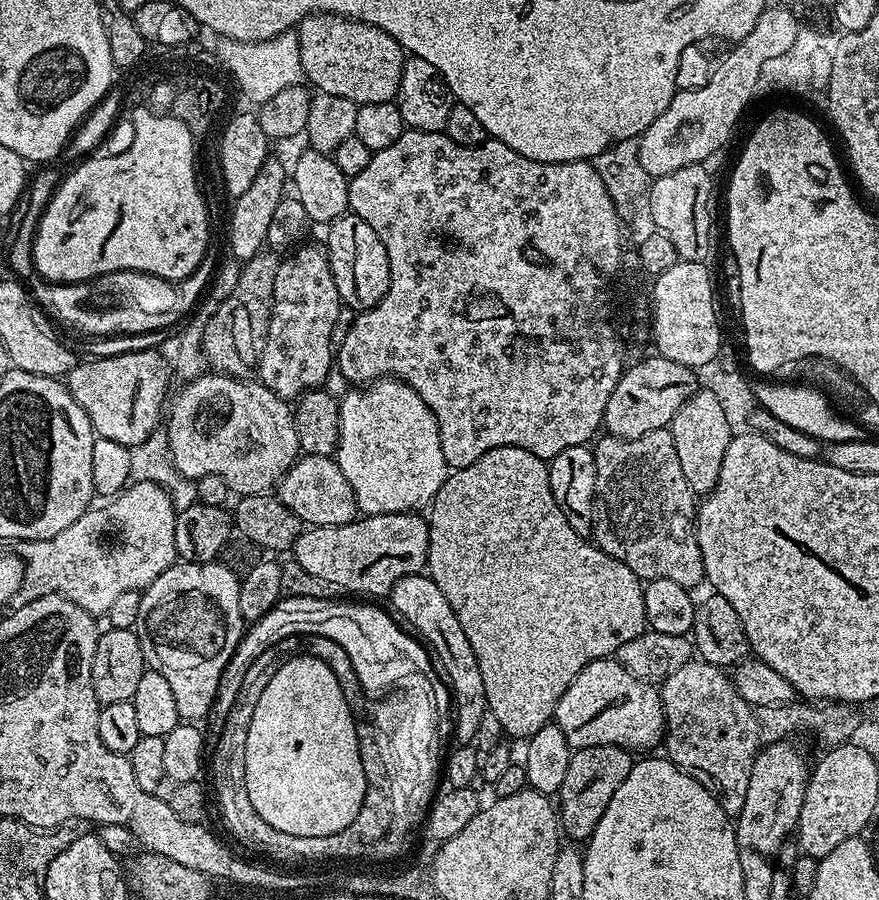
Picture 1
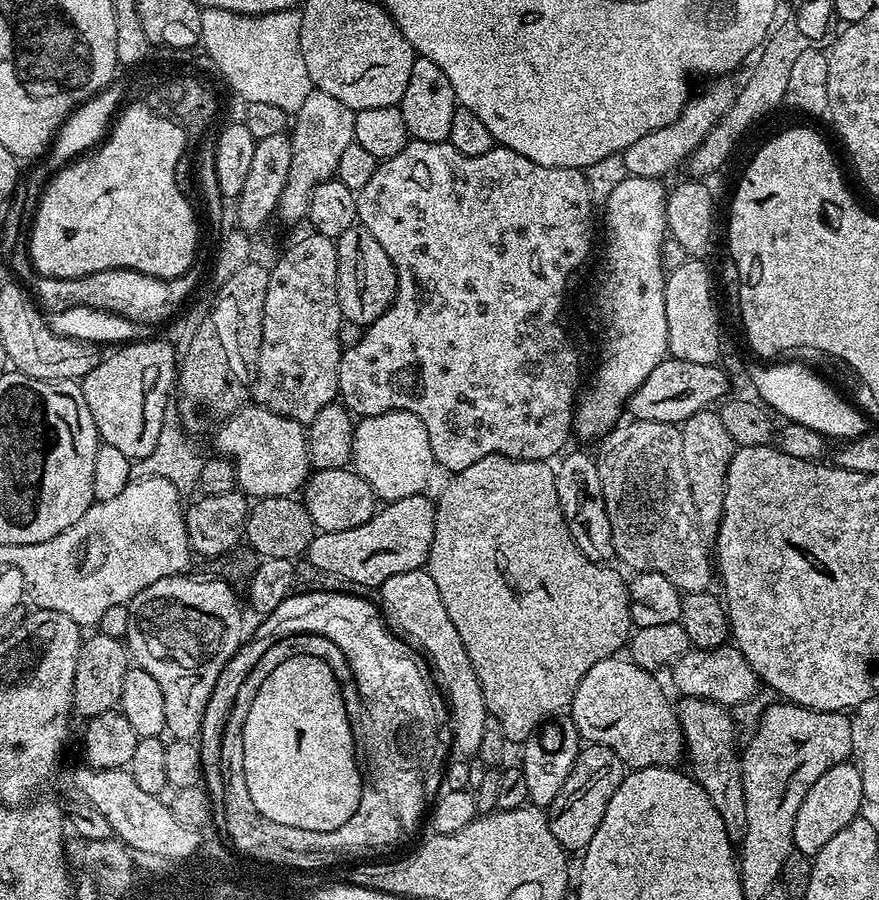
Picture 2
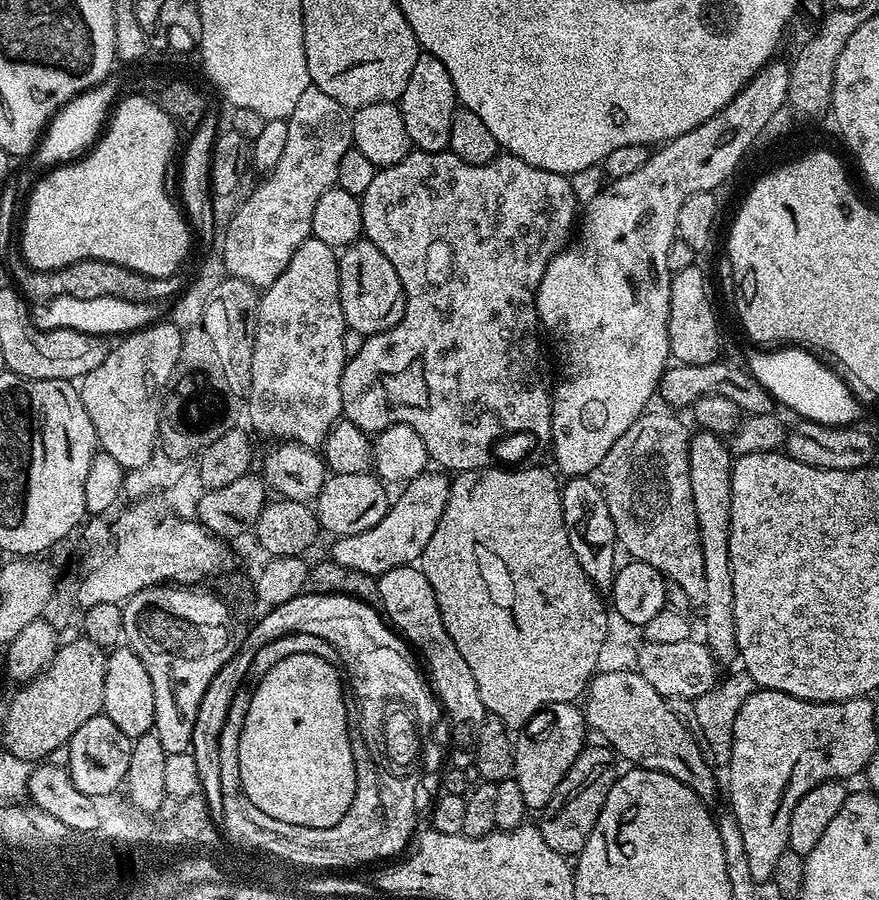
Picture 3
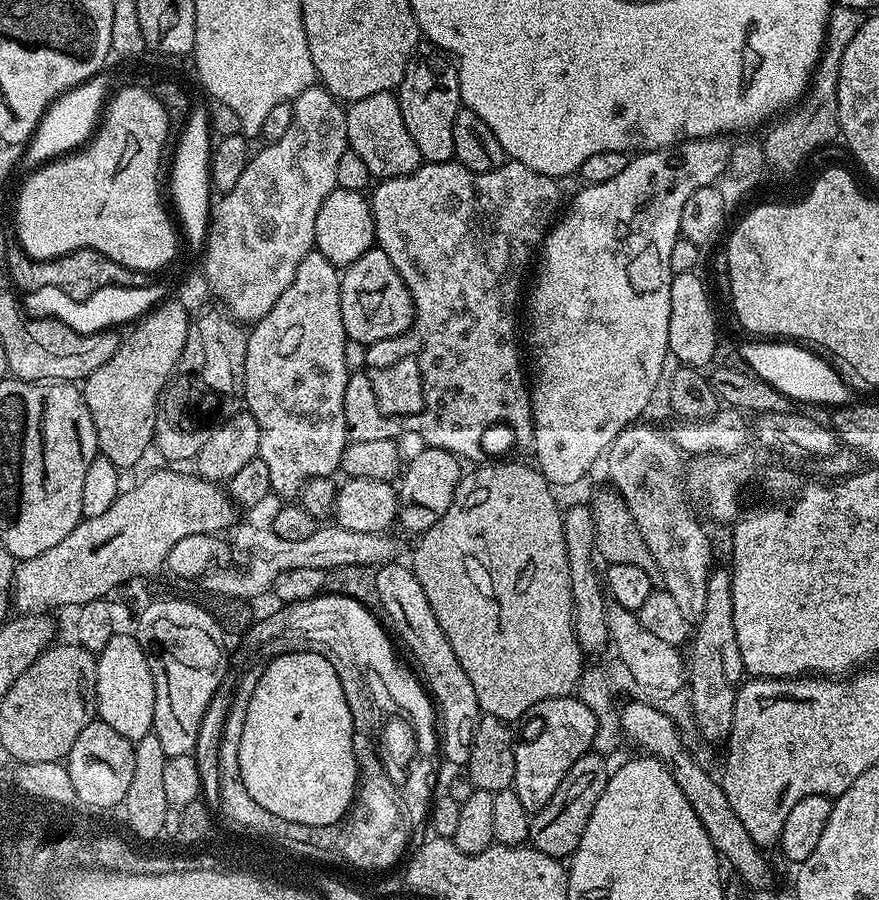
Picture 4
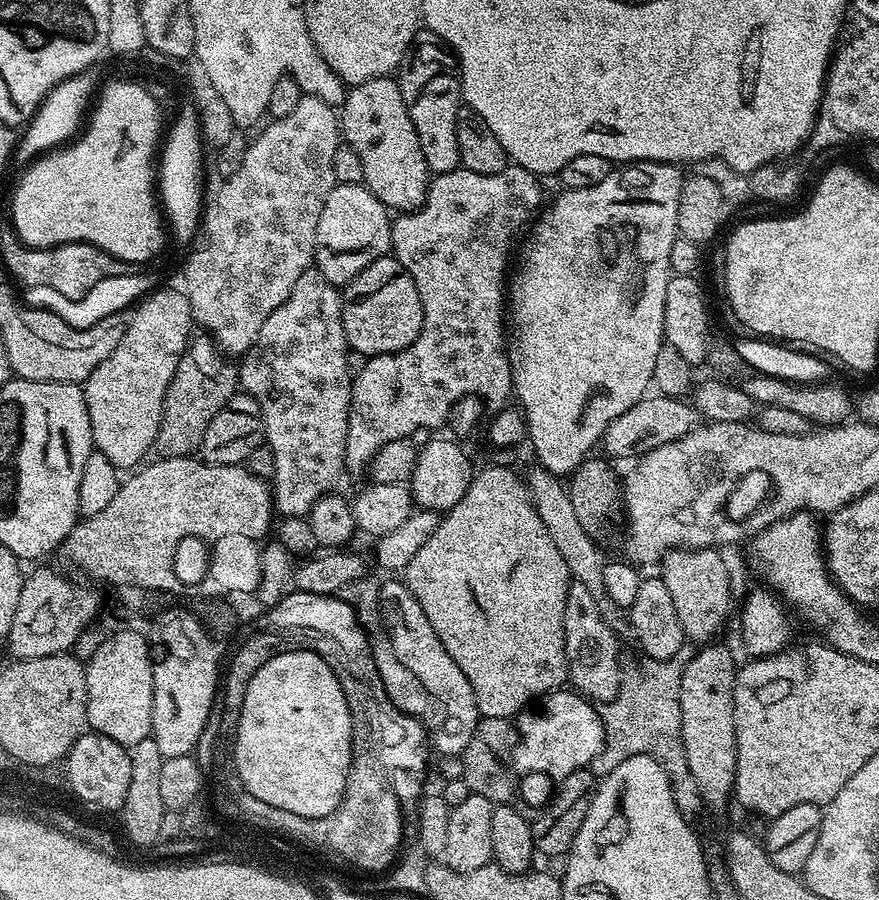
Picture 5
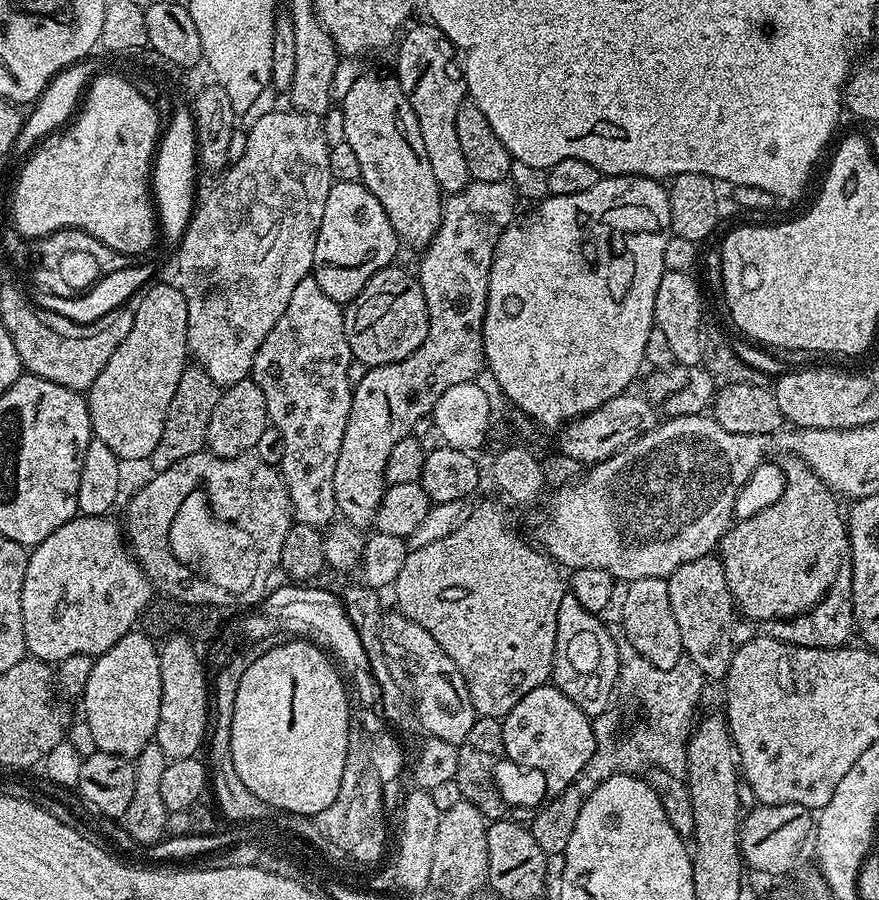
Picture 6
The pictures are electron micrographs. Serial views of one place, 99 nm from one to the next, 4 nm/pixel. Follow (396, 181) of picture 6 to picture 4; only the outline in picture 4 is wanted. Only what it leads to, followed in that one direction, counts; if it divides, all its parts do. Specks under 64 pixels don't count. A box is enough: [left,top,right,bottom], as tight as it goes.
[346,92,420,180]

